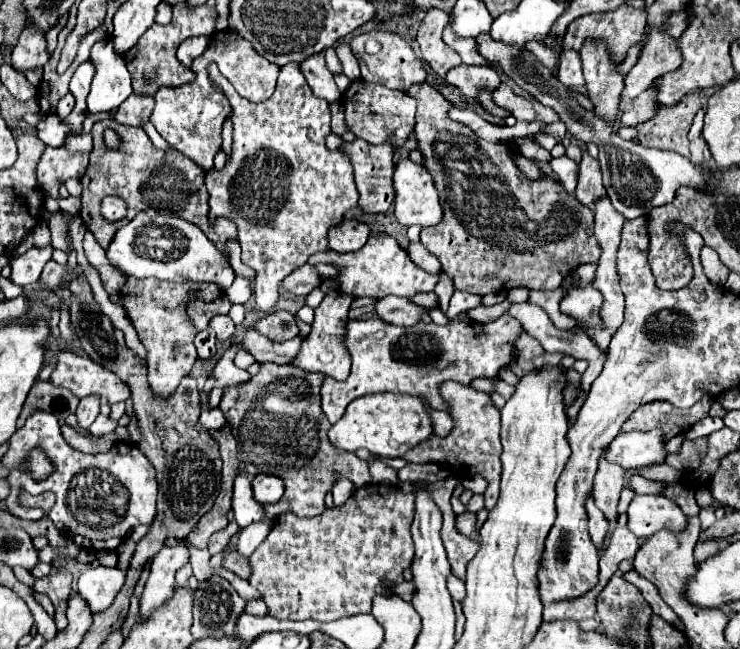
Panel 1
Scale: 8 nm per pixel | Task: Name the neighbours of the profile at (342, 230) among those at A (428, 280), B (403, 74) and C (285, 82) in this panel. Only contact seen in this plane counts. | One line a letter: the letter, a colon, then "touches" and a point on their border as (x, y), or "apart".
A: touches (352, 250)
B: apart
C: touches (329, 229)

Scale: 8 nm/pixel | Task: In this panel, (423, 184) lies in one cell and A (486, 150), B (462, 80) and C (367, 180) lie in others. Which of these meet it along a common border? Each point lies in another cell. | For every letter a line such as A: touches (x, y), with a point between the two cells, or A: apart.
A: touches (438, 197)
B: apart
C: touches (393, 186)

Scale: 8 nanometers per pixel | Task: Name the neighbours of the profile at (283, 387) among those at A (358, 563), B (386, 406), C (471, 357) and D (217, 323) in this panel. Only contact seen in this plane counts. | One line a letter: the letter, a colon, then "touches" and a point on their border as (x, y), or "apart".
A: touches (300, 516)
B: touches (336, 446)
C: touches (320, 403)
D: apart

